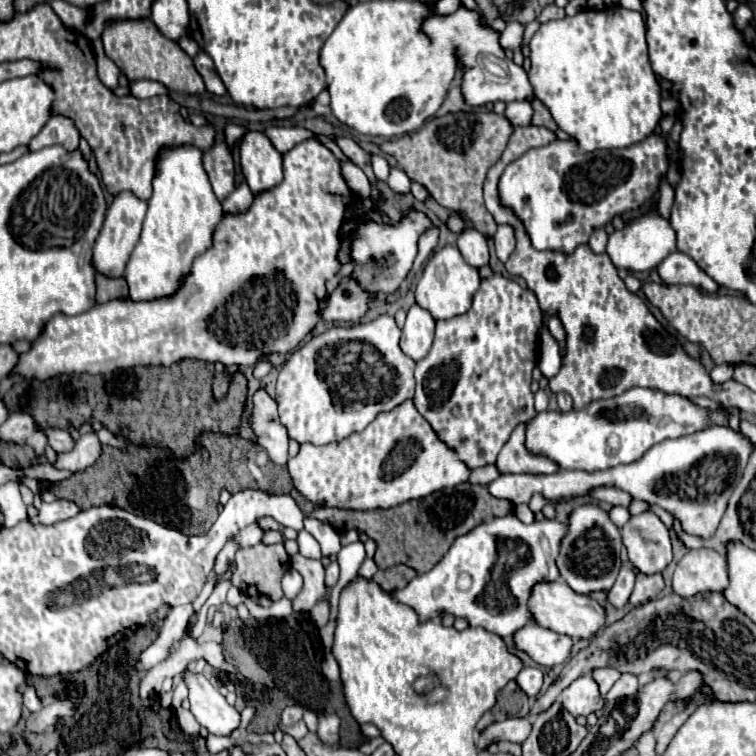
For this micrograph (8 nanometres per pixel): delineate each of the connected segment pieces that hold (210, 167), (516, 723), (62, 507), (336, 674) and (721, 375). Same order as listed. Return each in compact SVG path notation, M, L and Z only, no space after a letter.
M222 133L220 141L216 141L208 153L204 153L204 169L210 177L216 197L224 201L234 191L234 161Z
M506 719L500 723L490 725L482 735L478 735L478 749L486 749L490 743L498 741L512 741L524 743L532 731L532 723L528 719Z
M54 499L50 503L42 503L42 507L38 511L38 519L42 521L40 525L54 525L54 523L70 519L70 517L74 517L78 513L80 513L80 509L72 501Z
M326 655L324 663L322 663L322 673L328 681L338 681L340 679L340 671L338 671L338 665L336 665L336 659L332 655Z
M720 363L720 365L716 365L716 367L712 369L710 377L712 377L716 383L724 383L724 381L732 379L732 365L728 365L728 363Z

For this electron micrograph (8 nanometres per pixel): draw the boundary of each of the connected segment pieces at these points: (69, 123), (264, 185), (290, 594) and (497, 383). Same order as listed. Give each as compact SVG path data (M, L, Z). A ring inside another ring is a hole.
M52 115L48 125L30 141L28 147L30 147L30 151L38 151L38 149L44 149L50 145L62 145L68 151L72 151L78 147L78 139L80 139L80 133L70 117Z
M248 131L240 141L240 165L252 193L266 191L282 181L282 155L260 131Z
M290 569L284 579L282 579L282 589L284 589L284 595L288 599L294 599L298 593L300 593L300 587L302 587L302 581L300 581L300 573L296 569Z
M494 273L488 279L482 279L478 291L472 297L472 307L458 317L436 321L436 337L434 345L422 361L416 363L416 395L414 405L420 415L432 425L438 433L440 441L460 453L460 459L468 467L482 467L496 463L496 457L502 445L508 441L512 429L522 423L534 419L538 413L534 409L534 393L530 391L532 383L532 369L536 365L536 341L538 331L542 327L542 311L538 305L536 295L528 287L520 287L516 281ZM444 367L448 385L448 395L442 399L444 383L440 389L426 387L426 377L434 371Z

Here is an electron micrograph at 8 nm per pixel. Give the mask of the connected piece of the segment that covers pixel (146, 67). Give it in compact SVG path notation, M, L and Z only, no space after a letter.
M124 19L108 21L102 33L106 55L118 65L120 73L130 81L152 79L164 83L170 91L178 93L204 93L204 81L194 69L192 59L178 47L176 41L164 37L150 19Z

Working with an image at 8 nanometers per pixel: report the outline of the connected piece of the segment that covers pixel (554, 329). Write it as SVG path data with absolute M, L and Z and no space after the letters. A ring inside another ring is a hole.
M550 317L550 319L546 321L546 327L548 327L548 331L552 333L552 337L558 341L560 351L562 351L562 349L564 349L564 327L560 325L560 321L556 321L556 317Z

